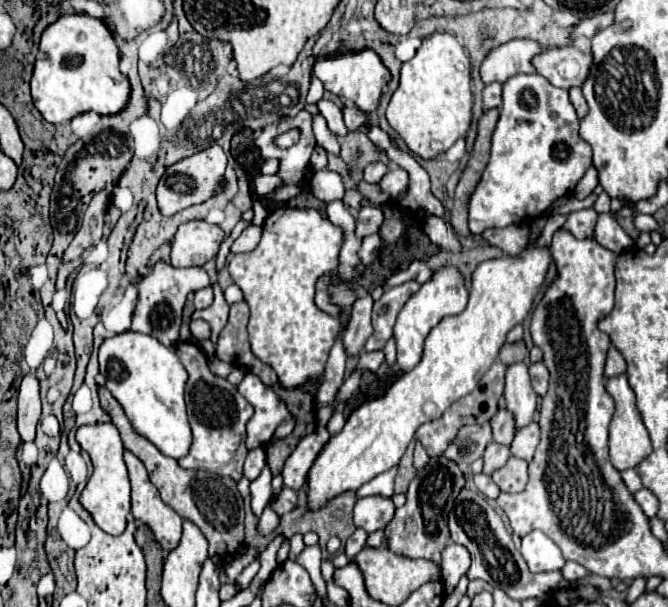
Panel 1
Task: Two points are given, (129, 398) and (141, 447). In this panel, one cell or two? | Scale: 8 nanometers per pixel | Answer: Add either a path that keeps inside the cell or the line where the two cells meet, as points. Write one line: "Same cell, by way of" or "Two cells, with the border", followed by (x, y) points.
Two cells, with the border (104, 387), (118, 400), (132, 428), (140, 436), (152, 442), (154, 446), (157, 446), (162, 454), (168, 456)

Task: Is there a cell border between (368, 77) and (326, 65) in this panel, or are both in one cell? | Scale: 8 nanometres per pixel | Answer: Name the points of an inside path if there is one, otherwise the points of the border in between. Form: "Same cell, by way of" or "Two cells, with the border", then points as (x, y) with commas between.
Same cell, by way of (347, 75)

